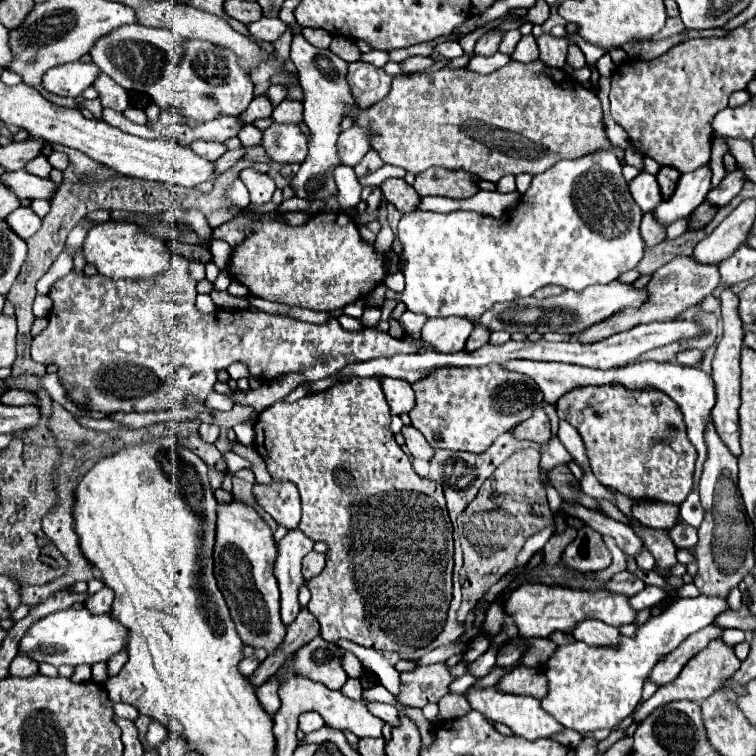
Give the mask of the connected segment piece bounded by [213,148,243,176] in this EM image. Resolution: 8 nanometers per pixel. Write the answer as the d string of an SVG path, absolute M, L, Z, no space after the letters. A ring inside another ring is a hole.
M239 148L239 150L227 150L219 160L213 162L215 164L215 176L221 176L225 170L229 170L241 156L243 156L243 148Z

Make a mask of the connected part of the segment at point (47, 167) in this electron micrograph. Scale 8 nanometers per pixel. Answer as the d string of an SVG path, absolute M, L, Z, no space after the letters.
M39 154L35 156L33 160L29 160L29 164L25 166L25 170L29 174L35 174L35 176L41 176L41 178L47 178L49 172L51 172L51 164L49 164L49 158L45 154Z

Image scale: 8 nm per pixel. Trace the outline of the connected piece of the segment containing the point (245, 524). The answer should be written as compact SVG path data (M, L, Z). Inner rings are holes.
M241 502L219 504L217 508L217 544L215 544L215 578L229 606L231 618L243 644L253 650L265 650L269 656L279 650L285 638L285 624L279 616L279 588L273 576L277 544L267 522Z

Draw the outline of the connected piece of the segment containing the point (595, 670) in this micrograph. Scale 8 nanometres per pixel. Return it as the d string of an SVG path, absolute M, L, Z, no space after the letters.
M679 598L659 616L649 616L649 620L637 628L633 638L621 636L621 644L617 644L617 648L593 648L585 642L559 646L543 664L543 672L549 680L549 692L541 698L541 708L557 718L565 728L581 734L599 728L611 730L639 704L643 684L647 682L653 666L665 654L673 652L673 648L677 648L687 636L709 626L713 618L727 608L727 600L723 598Z

